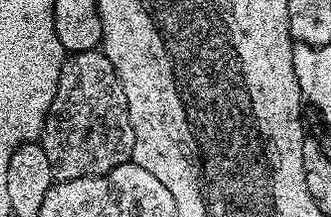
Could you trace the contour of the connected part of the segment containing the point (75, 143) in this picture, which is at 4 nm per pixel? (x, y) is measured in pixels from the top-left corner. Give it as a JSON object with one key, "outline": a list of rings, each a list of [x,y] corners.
{"outline":[[[100,49],[69,54],[66,57],[59,72],[55,100],[51,100],[51,108],[45,117],[45,127],[41,130],[39,141],[47,152],[47,160],[51,160],[53,177],[59,182],[106,174],[111,172],[111,168],[132,159],[135,132],[131,128],[127,96],[123,96],[123,84],[115,68],[111,68],[111,60],[107,60]]]}

